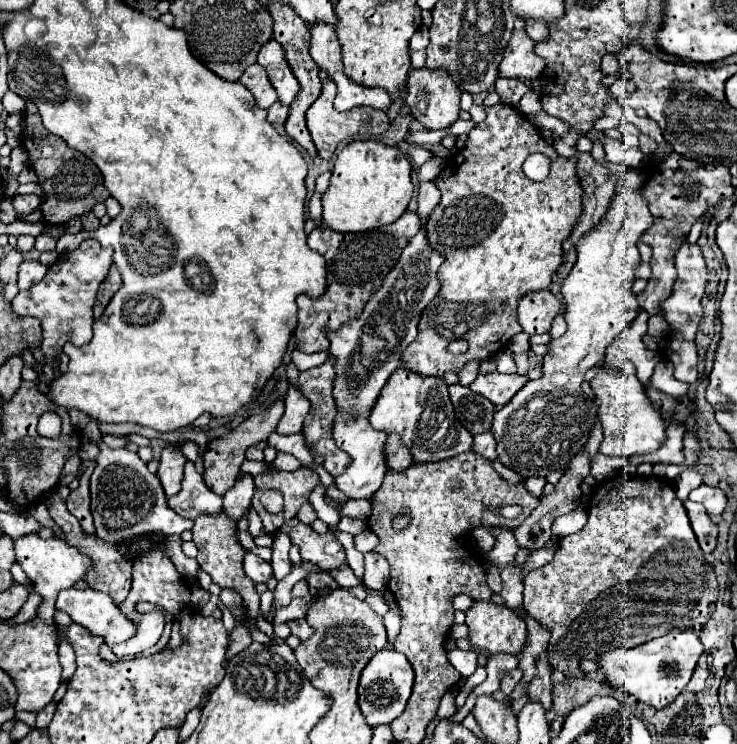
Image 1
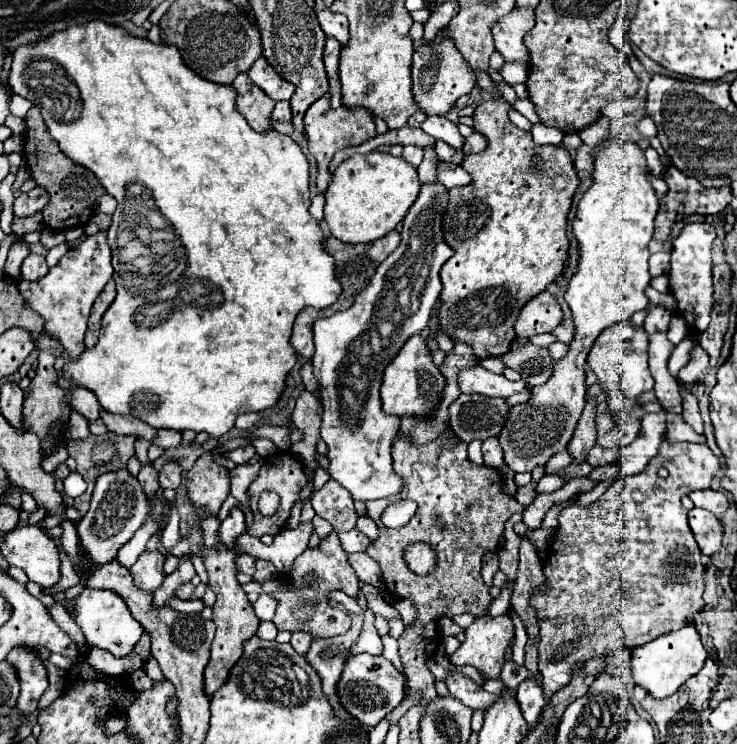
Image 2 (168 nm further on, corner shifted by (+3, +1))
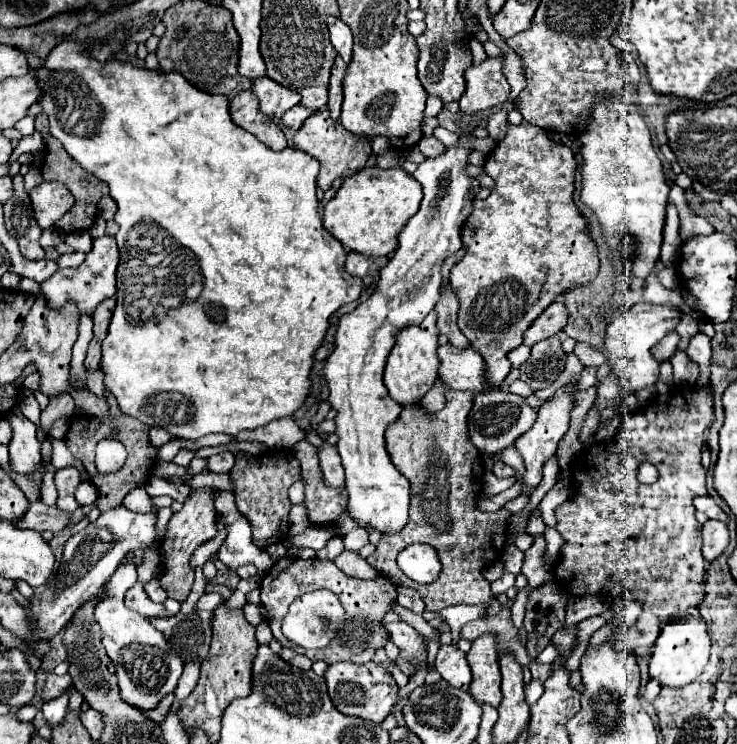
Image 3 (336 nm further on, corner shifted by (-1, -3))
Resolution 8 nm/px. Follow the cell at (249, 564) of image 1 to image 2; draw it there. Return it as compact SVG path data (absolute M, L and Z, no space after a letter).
M240 555L238 559L236 559L236 567L238 567L238 571L240 573L246 573L246 575L254 575L254 557L250 557L250 555Z

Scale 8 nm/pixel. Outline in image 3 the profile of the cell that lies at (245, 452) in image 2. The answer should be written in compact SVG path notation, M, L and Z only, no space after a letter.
M226 451L226 453L212 455L208 459L208 469L216 471L216 473L230 473L230 469L234 467L234 463L236 463L236 457L230 451Z

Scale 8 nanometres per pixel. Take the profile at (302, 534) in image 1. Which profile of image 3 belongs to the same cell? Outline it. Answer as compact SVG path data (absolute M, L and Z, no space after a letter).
M284 557L272 565L272 569L266 573L262 579L260 591L262 591L262 605L268 611L268 623L274 633L274 637L286 647L286 637L280 631L282 619L286 615L286 609L290 603L300 597L302 593L316 591L316 589L330 589L332 593L338 595L346 609L346 625L338 631L336 639L330 643L326 649L306 649L304 655L310 657L312 661L326 661L326 663L340 663L340 661L352 661L352 663L366 663L372 661L374 651L378 647L386 645L388 633L384 625L380 623L382 617L390 611L390 603L396 601L396 587L380 577L376 581L364 581L364 579L354 579L346 573L342 573L334 561L322 561L322 559L300 559L300 557Z

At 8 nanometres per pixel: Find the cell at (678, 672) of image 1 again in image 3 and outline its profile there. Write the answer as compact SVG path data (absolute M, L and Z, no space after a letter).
M688 619L680 623L668 623L654 643L648 671L652 679L660 681L660 685L676 689L696 681L702 675L708 663L708 657L710 657L710 637L708 637L704 621Z

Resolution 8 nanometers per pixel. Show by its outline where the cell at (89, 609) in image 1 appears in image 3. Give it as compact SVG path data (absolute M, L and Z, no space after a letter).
M124 561L108 579L108 583L102 587L98 603L94 607L94 619L102 627L102 645L116 665L120 697L134 707L154 709L164 695L176 689L184 663L182 659L178 659L176 653L170 651L164 635L156 627L152 627L146 617L126 607L124 595L134 583L136 583L136 563Z

